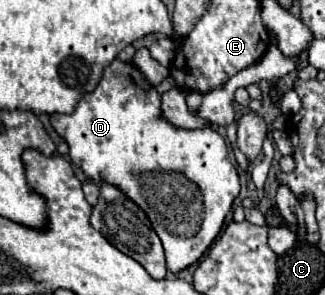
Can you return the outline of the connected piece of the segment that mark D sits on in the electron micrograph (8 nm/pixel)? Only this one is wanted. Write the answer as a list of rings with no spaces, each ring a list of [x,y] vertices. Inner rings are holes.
[[[115,59],[105,69],[95,91],[83,95],[73,113],[51,115],[51,125],[67,141],[71,163],[79,165],[87,179],[115,185],[127,199],[137,203],[147,213],[155,233],[163,243],[167,269],[171,273],[179,273],[193,265],[215,241],[223,227],[225,215],[231,211],[233,199],[241,189],[239,173],[229,159],[225,139],[213,127],[173,127],[161,111],[161,93],[157,93],[137,65]]]

